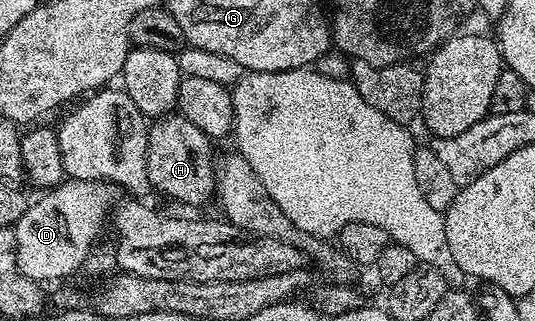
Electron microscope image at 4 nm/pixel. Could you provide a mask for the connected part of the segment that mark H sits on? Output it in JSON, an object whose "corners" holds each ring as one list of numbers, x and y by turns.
{"corners":[[180,114,154,119,148,125,148,131,146,178,150,189,185,204,197,204,208,196,212,197,217,187,217,169,211,137]]}

